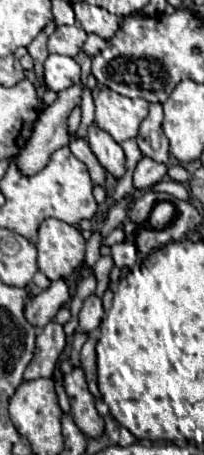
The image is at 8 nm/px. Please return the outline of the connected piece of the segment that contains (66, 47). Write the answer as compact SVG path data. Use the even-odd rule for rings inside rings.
M59 25L55 33L49 37L49 53L59 53L67 57L75 57L83 43L87 39L87 33L79 27L69 27L69 25Z

